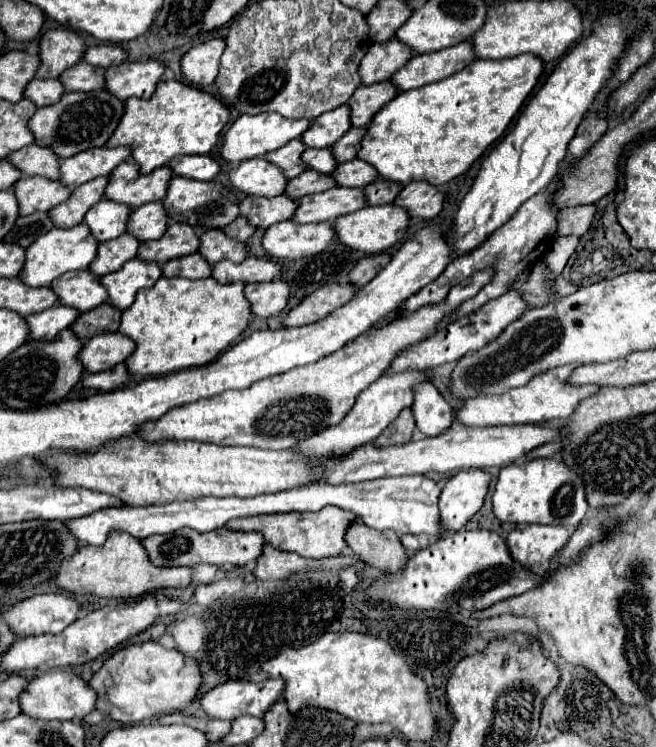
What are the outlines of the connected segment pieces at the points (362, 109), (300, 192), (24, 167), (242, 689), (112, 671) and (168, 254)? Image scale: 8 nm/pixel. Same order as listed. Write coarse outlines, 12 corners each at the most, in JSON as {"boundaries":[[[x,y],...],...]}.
{"boundaries":[[[386,82],[360,86],[348,100],[354,128],[392,98],[396,88]],[[306,170],[288,180],[284,194],[300,200],[332,188],[330,174]],[[30,144],[12,152],[22,176],[58,180],[58,158]],[[284,680],[224,682],[200,696],[212,720],[262,718]],[[158,642],[116,650],[88,684],[132,724],[186,708],[196,660]],[[170,222],[162,238],[140,242],[136,258],[164,264],[194,254],[194,228]]]}

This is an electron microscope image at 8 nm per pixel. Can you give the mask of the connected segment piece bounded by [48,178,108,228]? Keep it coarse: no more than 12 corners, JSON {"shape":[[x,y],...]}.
{"shape":[[108,178],[74,188],[48,216],[54,226],[80,224],[88,208],[104,198]]}

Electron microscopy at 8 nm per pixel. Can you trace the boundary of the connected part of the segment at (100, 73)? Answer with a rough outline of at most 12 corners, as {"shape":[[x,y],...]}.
{"shape":[[78,62],[58,78],[64,92],[104,86],[104,70]]}

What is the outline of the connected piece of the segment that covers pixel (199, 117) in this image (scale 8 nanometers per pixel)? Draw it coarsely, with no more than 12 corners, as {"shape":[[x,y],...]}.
{"shape":[[176,80],[128,98],[106,146],[142,174],[208,154],[230,118]]}

